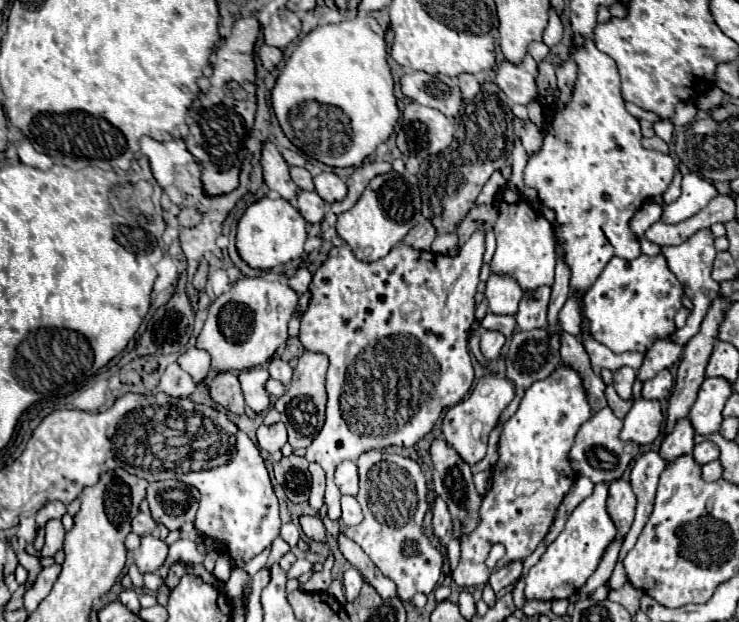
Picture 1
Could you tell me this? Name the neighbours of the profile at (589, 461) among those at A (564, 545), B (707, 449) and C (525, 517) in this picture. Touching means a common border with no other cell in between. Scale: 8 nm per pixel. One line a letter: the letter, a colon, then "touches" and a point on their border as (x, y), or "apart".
A: touches (601, 481)
B: apart
C: touches (573, 444)

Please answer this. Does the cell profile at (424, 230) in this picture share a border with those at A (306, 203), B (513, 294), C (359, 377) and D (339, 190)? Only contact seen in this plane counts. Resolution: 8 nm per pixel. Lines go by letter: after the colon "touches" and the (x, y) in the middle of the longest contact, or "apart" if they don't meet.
A: apart
B: apart
C: touches (415, 248)
D: apart

